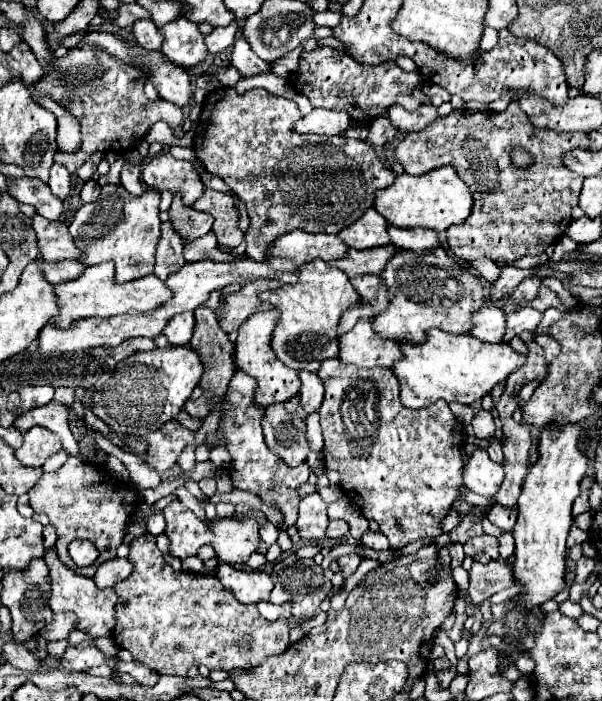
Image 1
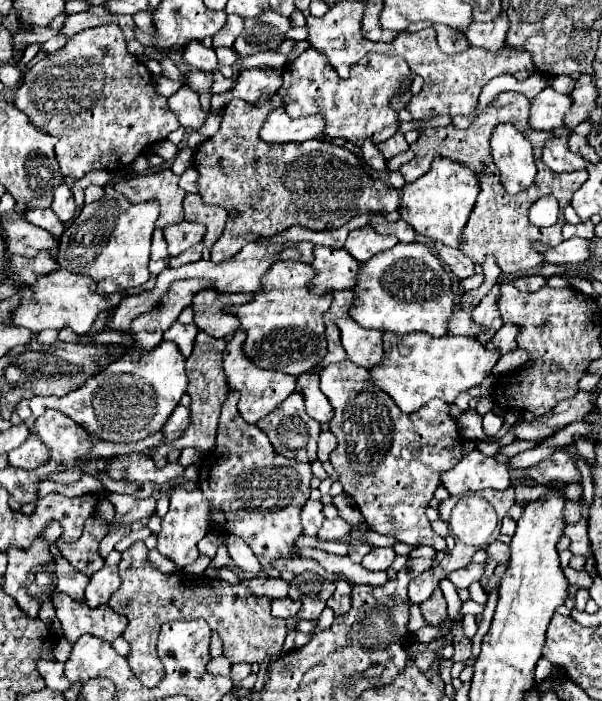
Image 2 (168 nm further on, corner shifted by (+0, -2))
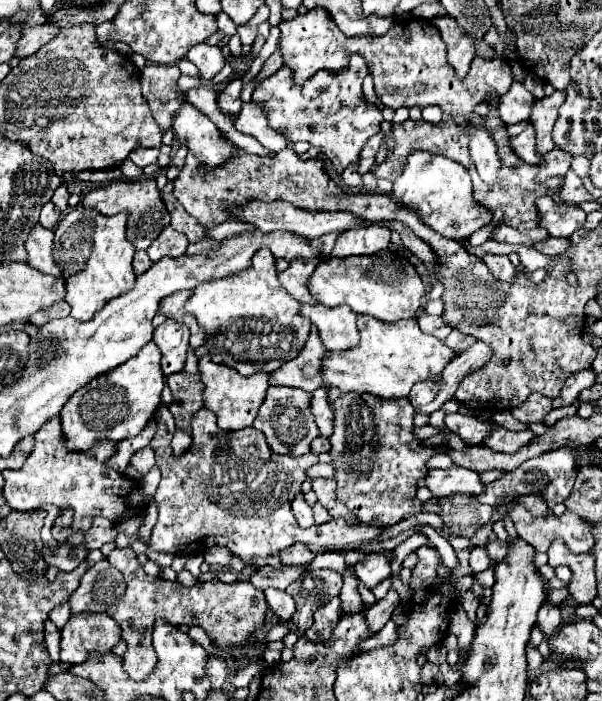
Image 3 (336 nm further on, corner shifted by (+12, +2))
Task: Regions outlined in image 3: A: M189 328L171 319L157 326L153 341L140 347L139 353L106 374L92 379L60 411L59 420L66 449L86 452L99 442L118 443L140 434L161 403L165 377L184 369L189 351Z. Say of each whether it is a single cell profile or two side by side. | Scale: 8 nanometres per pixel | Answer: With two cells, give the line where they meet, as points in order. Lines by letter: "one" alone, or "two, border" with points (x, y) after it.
A: two, border (153, 341), (161, 354), (160, 369), (164, 377)

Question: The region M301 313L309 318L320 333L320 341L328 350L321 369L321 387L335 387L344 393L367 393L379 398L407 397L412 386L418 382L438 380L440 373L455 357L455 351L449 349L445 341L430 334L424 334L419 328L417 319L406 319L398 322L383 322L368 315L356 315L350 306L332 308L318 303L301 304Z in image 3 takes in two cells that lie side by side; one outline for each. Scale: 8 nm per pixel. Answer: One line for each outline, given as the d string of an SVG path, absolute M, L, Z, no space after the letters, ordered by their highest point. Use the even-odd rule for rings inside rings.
M318 303L301 304L301 313L316 326L320 341L328 351L351 350L358 344L357 315L350 306L330 308Z
M357 315L356 324L360 334L360 340L351 350L328 351L323 359L321 369L321 387L335 387L344 393L367 393L379 398L390 400L391 398L407 397L412 386L418 382L438 380L440 373L455 357L455 351L449 349L445 341L430 334L424 334L419 328L417 319L406 319L398 322L383 322L380 319L368 315Z

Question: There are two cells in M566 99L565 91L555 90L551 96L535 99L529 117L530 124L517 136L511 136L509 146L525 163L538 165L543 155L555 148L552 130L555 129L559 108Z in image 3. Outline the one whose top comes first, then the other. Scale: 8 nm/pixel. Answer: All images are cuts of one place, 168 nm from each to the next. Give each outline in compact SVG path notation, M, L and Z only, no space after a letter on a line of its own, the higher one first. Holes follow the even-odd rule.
M555 90L551 96L535 99L529 120L535 129L536 154L543 156L555 148L552 140L552 130L555 129L559 108L566 99L565 91Z
M528 124L526 129L517 136L511 136L509 146L516 153L516 156L525 163L538 165L543 161L541 155L536 154L535 150L535 129L532 124Z

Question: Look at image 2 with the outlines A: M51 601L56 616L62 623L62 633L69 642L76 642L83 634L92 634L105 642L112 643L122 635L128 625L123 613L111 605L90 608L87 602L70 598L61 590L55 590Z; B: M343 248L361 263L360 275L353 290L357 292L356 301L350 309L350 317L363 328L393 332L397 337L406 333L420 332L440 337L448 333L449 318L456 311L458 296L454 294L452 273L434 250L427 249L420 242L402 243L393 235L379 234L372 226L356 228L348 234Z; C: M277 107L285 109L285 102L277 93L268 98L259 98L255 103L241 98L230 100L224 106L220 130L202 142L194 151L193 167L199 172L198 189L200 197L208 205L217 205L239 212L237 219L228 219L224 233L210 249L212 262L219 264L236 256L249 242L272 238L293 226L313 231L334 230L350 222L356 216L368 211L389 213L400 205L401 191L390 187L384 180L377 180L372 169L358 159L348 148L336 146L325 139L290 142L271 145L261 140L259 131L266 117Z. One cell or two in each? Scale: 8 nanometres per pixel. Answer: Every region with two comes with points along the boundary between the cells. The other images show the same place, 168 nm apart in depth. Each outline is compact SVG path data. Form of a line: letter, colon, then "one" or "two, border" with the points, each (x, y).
A: one
B: two, border (399, 241), (391, 248), (376, 253), (361, 264)
C: one

